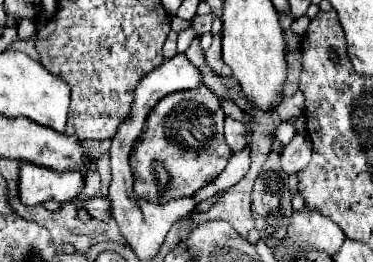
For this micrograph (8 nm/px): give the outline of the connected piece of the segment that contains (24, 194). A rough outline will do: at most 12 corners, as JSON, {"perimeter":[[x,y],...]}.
{"perimeter":[[21,163],[17,189],[23,205],[79,197],[85,177]]}

